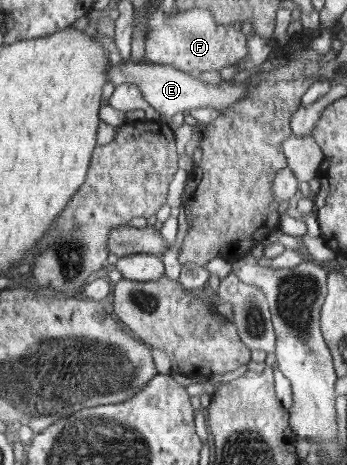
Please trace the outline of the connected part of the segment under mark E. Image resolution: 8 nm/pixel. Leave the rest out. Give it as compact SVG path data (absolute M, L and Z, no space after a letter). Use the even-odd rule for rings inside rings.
M124 61L122 65L109 65L107 69L107 79L115 87L123 83L137 85L145 99L160 113L161 121L171 122L171 117L177 113L183 113L185 109L201 109L201 107L211 107L218 111L231 107L241 101L243 97L249 97L250 91L244 83L222 83L222 85L207 85L195 73L187 73L179 70L173 65L151 64L146 65L135 61Z

